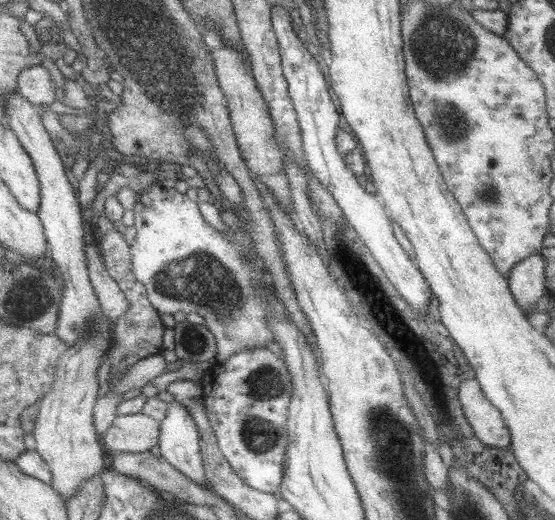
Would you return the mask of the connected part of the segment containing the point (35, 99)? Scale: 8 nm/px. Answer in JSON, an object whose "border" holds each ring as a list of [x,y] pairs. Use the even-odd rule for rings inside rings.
{"border":[[[44,64],[27,67],[19,75],[18,91],[37,108],[57,101],[57,83]]]}

